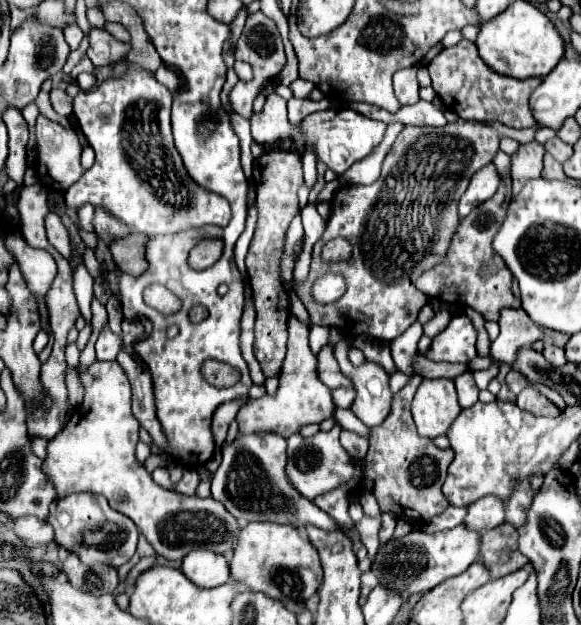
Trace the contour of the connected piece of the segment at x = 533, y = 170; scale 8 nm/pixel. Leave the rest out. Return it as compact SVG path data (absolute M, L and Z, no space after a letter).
M521 144L519 150L511 156L511 178L513 178L513 196L521 192L527 180L539 178L543 170L543 146L533 144Z

